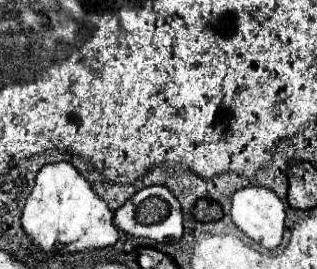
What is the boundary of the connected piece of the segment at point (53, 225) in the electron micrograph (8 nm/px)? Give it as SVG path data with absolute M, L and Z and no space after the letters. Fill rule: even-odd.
M67 161L45 165L35 179L35 187L27 197L23 209L23 229L25 233L43 249L51 251L55 245L73 245L77 251L97 249L115 245L119 239L117 225L113 223L113 211L107 203L93 191L91 183Z

